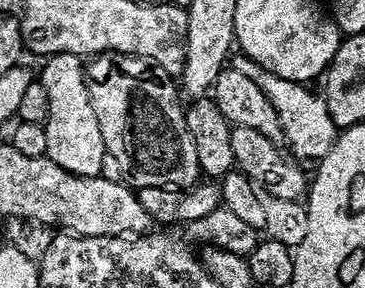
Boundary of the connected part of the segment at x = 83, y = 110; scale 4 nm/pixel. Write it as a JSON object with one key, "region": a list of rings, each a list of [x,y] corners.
{"region":[[[61,53],[49,58],[46,65],[40,69],[40,82],[47,89],[49,105],[48,120],[45,122],[48,135],[48,151],[46,156],[64,167],[77,177],[101,177],[103,176],[108,154],[102,124],[98,118],[98,112],[90,98],[90,87],[86,79],[87,66],[83,58],[71,53]]]}

